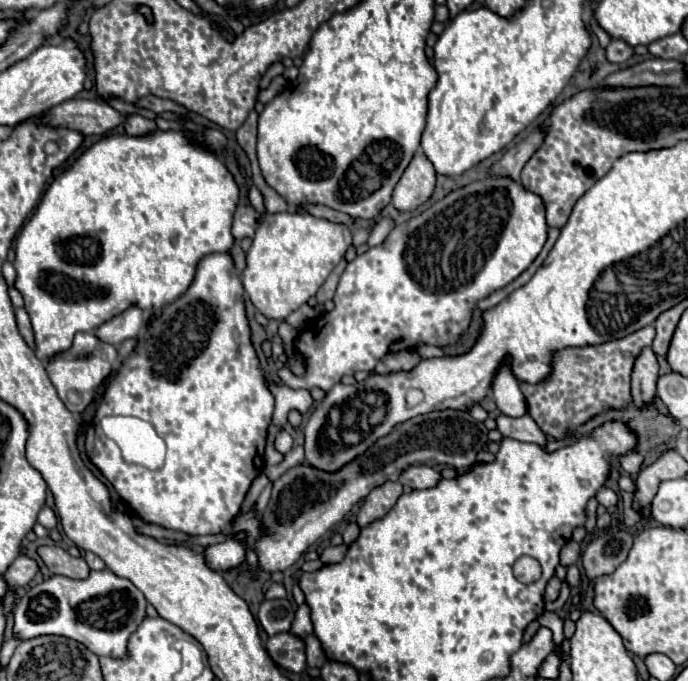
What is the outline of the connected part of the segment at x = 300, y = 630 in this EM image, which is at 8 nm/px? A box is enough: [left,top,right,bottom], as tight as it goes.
[290,604,312,638]

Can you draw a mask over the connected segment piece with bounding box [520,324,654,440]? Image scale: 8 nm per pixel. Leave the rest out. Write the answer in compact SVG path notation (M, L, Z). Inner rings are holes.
M650 324L648 328L640 328L640 332L632 332L620 340L610 340L604 344L596 346L584 346L584 348L562 348L556 352L556 360L552 360L552 372L548 374L546 380L540 384L522 384L520 390L526 396L528 404L528 414L534 418L538 428L552 438L562 438L568 428L576 430L580 424L584 424L588 418L606 412L610 408L626 408L632 400L630 396L630 374L634 368L634 360L640 354L640 350L654 340L654 326Z

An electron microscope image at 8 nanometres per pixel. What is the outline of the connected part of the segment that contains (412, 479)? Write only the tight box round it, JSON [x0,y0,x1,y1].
[398,466,440,488]

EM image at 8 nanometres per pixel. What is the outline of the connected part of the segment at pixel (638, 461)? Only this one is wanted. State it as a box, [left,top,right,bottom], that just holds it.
[620,452,643,476]

